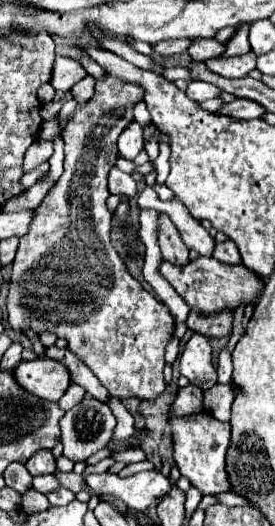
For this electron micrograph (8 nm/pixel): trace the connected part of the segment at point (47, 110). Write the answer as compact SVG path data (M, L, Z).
M68 92L68 94L64 98L62 98L61 100L59 100L55 103L51 102L49 104L42 105L42 107L41 107L42 119L49 120L50 118L52 118L53 116L58 114L58 112L60 111L60 109L64 105L65 101L68 101L71 98L72 98L71 92Z

